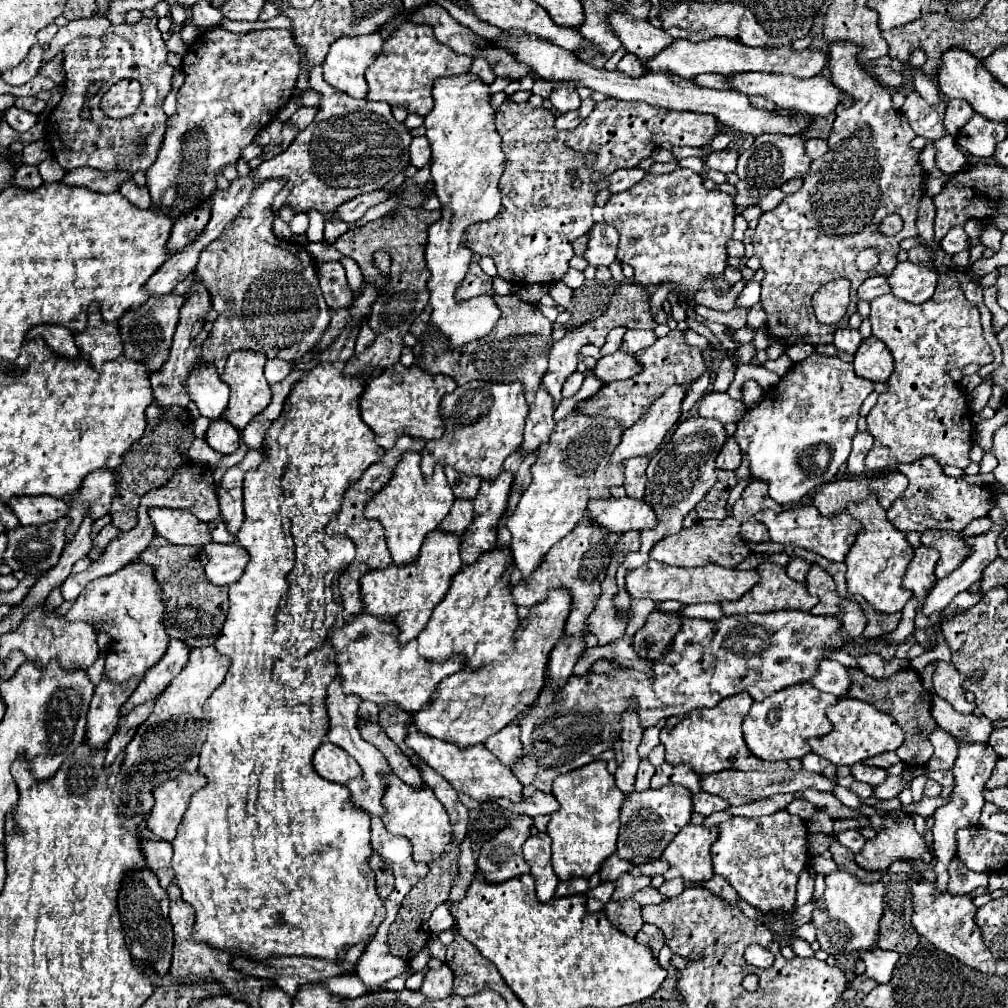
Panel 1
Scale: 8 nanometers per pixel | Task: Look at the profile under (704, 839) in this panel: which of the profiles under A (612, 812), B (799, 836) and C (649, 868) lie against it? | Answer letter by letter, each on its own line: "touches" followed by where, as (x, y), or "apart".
A: apart
B: touches (711, 847)
C: touches (667, 862)

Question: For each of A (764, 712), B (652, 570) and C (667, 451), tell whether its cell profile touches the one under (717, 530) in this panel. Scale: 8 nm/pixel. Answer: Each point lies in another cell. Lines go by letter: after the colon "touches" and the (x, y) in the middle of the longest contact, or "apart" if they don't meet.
A: apart
B: touches (694, 566)
C: touches (663, 539)

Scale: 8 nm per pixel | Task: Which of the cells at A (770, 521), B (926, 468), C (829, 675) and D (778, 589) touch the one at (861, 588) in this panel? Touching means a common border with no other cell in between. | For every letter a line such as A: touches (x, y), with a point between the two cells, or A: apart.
A: touches (856, 534)
B: touches (893, 524)
C: apart
D: apart

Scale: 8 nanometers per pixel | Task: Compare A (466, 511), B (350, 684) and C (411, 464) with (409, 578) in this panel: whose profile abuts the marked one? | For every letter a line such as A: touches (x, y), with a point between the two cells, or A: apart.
A: touches (448, 532)
B: touches (392, 623)
C: touches (419, 550)

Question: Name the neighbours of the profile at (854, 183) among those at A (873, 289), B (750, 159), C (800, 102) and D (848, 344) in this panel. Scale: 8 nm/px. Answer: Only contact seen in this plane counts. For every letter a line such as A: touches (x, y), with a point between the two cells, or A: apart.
A: touches (861, 284)
B: touches (809, 169)
C: touches (846, 95)
D: touches (833, 334)

